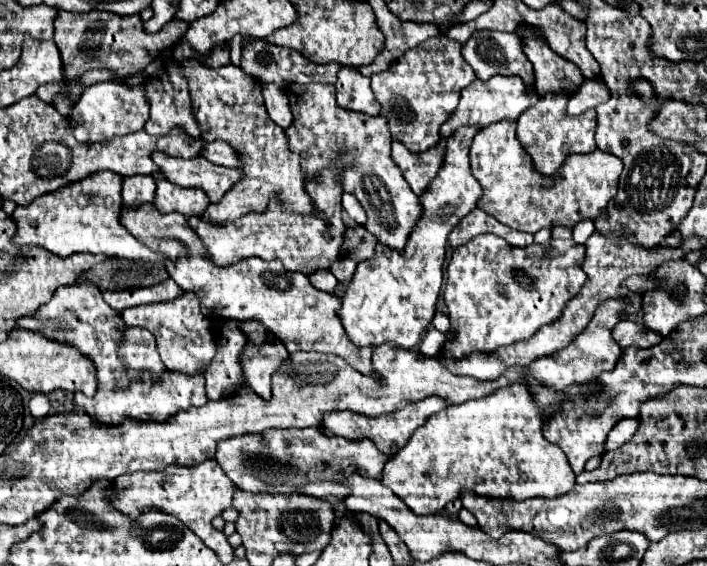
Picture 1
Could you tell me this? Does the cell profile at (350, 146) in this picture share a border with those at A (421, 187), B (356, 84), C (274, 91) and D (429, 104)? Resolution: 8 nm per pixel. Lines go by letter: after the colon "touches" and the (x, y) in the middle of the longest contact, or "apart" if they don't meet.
A: touches (400, 171)
B: touches (350, 110)
C: touches (292, 120)
D: touches (388, 126)

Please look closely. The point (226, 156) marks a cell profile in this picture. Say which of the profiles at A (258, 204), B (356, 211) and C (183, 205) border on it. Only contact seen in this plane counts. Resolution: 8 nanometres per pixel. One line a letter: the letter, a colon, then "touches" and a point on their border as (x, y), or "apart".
A: touches (229, 146)
B: apart
C: apart

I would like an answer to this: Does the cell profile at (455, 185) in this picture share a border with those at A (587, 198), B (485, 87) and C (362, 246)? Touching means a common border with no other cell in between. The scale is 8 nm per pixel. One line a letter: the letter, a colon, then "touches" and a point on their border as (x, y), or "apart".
A: touches (470, 168)
B: touches (459, 127)
C: touches (371, 257)

